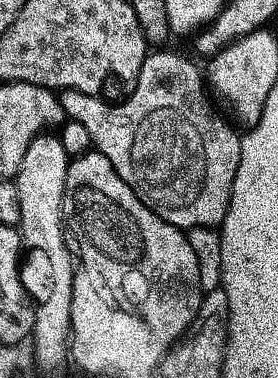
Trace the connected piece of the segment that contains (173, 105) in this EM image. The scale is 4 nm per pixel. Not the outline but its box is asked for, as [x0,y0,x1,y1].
[59,59,242,230]

